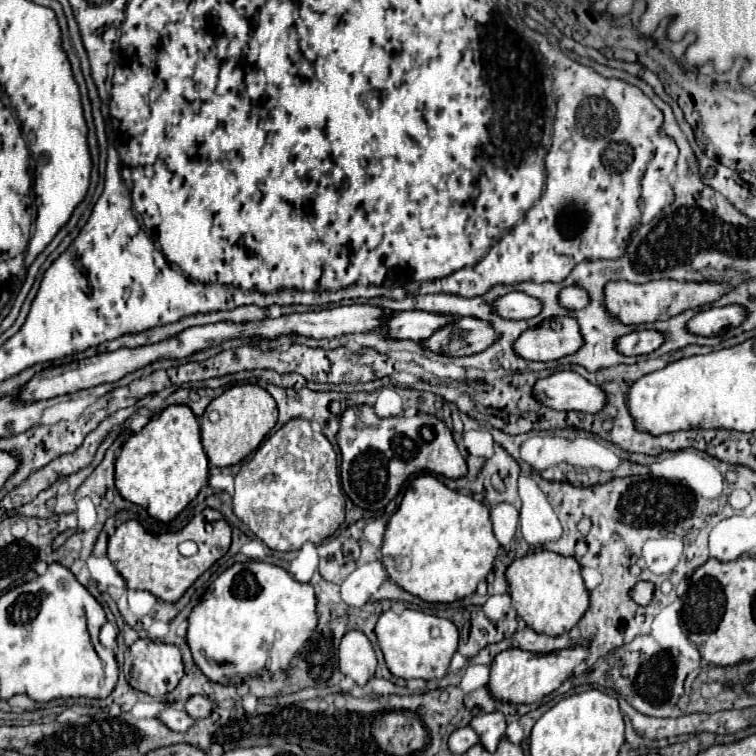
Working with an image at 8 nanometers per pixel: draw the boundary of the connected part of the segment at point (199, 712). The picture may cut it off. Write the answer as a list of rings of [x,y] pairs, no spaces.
[[[193,696],[193,698],[187,700],[185,708],[187,708],[187,712],[189,712],[193,718],[199,720],[199,718],[207,718],[207,716],[213,714],[215,702],[209,700],[207,696]]]

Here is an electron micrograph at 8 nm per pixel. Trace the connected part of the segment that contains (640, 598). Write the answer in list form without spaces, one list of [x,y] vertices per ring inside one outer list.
[[[639,582],[633,592],[631,592],[631,598],[637,602],[637,604],[649,604],[651,598],[653,598],[653,586],[647,584],[647,582]]]

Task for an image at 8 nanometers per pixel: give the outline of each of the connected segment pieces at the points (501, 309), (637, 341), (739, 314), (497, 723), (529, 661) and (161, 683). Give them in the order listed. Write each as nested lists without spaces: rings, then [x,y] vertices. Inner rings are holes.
[[[509,292],[493,302],[493,314],[505,318],[505,320],[529,320],[539,314],[539,300],[531,296],[523,296],[523,292]]]
[[[635,330],[615,340],[615,350],[623,356],[651,354],[663,344],[663,334],[657,330]]]
[[[737,304],[723,308],[709,308],[697,312],[687,322],[687,330],[697,336],[719,336],[727,328],[737,328],[741,320],[743,320],[743,310]]]
[[[493,712],[493,714],[479,714],[471,720],[471,728],[477,732],[477,736],[481,738],[481,744],[489,750],[495,752],[499,740],[505,736],[505,716],[501,712]]]
[[[587,646],[567,648],[551,654],[527,654],[519,648],[509,648],[501,654],[497,654],[491,662],[489,672],[489,694],[495,700],[507,702],[507,704],[533,704],[539,702],[543,696],[557,690],[571,674],[577,664],[581,664],[587,656]]]
[[[149,638],[137,640],[131,648],[129,648],[129,656],[125,658],[123,664],[123,672],[127,682],[139,690],[145,692],[149,696],[165,696],[171,690],[175,690],[175,686],[179,684],[179,680],[183,678],[183,658],[181,658],[181,650],[177,646],[171,644],[161,644],[161,642],[153,642]]]

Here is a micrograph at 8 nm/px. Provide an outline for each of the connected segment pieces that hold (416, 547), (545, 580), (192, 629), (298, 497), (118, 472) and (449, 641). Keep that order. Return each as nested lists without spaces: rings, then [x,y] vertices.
[[[425,474],[413,480],[399,510],[391,516],[381,560],[393,582],[421,600],[455,602],[473,594],[477,584],[493,572],[497,552],[499,542],[493,536],[489,508]]]
[[[549,550],[531,552],[523,558],[517,558],[507,568],[507,580],[509,580],[511,600],[513,600],[513,608],[515,608],[517,616],[537,634],[561,636],[561,634],[569,632],[589,608],[589,592],[585,590],[585,584],[583,584],[583,578],[581,578],[581,566],[577,564],[575,558],[565,558],[565,556],[553,554]]]
[[[245,562],[227,568],[189,616],[187,644],[199,670],[217,684],[241,684],[255,676],[287,670],[317,628],[317,598],[311,584],[297,582],[287,570]]]
[[[289,420],[283,428],[269,434],[235,476],[233,512],[271,550],[299,550],[307,540],[321,544],[345,522],[345,496],[341,492],[337,456],[331,442],[321,432],[315,432],[307,420]]]
[[[167,406],[159,416],[149,420],[149,424],[133,434],[121,448],[121,456],[115,462],[115,488],[119,494],[145,508],[151,518],[159,522],[171,522],[197,494],[203,486],[207,486],[209,480],[209,462],[207,454],[201,446],[201,434],[199,434],[199,422],[193,416],[189,406]]]
[[[387,610],[381,614],[377,628],[377,642],[385,656],[387,668],[393,676],[411,680],[411,678],[423,678],[423,680],[439,680],[447,674],[451,656],[457,650],[459,632],[455,624],[447,618],[439,618],[433,614],[425,614],[421,610],[405,610],[401,614]]]

